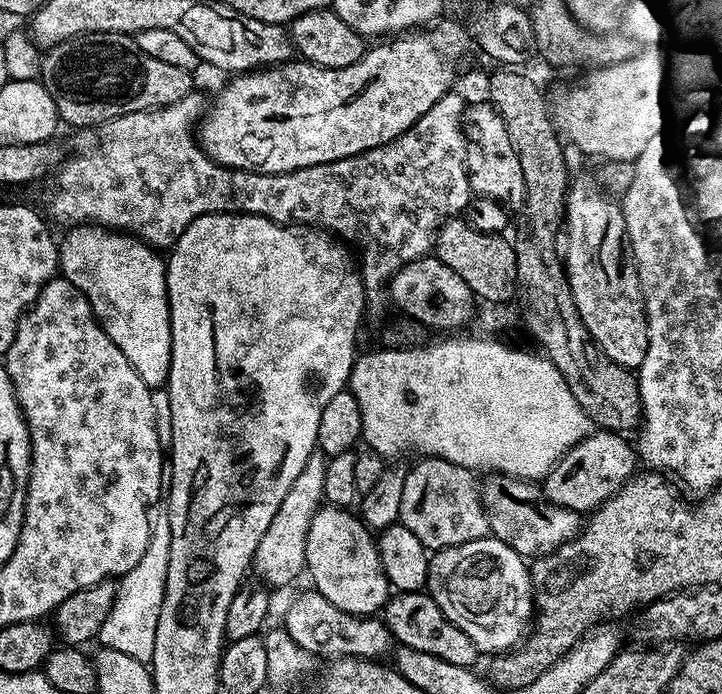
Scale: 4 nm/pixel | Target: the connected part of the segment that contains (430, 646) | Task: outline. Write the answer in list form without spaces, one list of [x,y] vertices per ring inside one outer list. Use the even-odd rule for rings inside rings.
[[[427,591],[402,592],[393,595],[382,609],[382,619],[388,625],[388,631],[403,647],[422,650],[426,654],[434,654],[454,666],[472,668],[475,665],[478,649],[474,642],[462,630],[458,630],[442,614],[442,610],[433,602]]]

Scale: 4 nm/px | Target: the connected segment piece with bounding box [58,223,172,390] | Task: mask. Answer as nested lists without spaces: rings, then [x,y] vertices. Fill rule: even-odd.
[[[77,224],[69,227],[64,237],[58,240],[58,268],[63,279],[69,280],[92,304],[104,333],[126,354],[126,362],[134,366],[138,378],[153,390],[163,389],[170,374],[170,316],[168,310],[168,291],[164,285],[165,261],[155,248],[149,248],[143,240],[123,232],[97,228],[95,224]]]

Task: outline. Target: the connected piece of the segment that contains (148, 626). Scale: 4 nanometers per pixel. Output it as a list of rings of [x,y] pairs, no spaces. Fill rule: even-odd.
[[[167,511],[155,513],[152,522],[150,542],[146,553],[138,565],[127,572],[119,581],[114,606],[110,610],[110,618],[102,622],[98,640],[105,648],[122,650],[122,654],[130,654],[130,658],[151,661],[154,654],[154,630],[158,630],[158,614],[165,597],[166,573],[169,570],[170,556],[170,522]]]

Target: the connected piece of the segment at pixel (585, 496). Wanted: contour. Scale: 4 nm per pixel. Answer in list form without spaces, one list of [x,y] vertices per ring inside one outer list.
[[[589,432],[588,436],[579,440],[544,477],[544,499],[559,508],[581,514],[591,514],[601,508],[622,485],[633,479],[637,471],[635,464],[638,464],[638,458],[633,445],[624,440],[627,439],[619,432]]]

